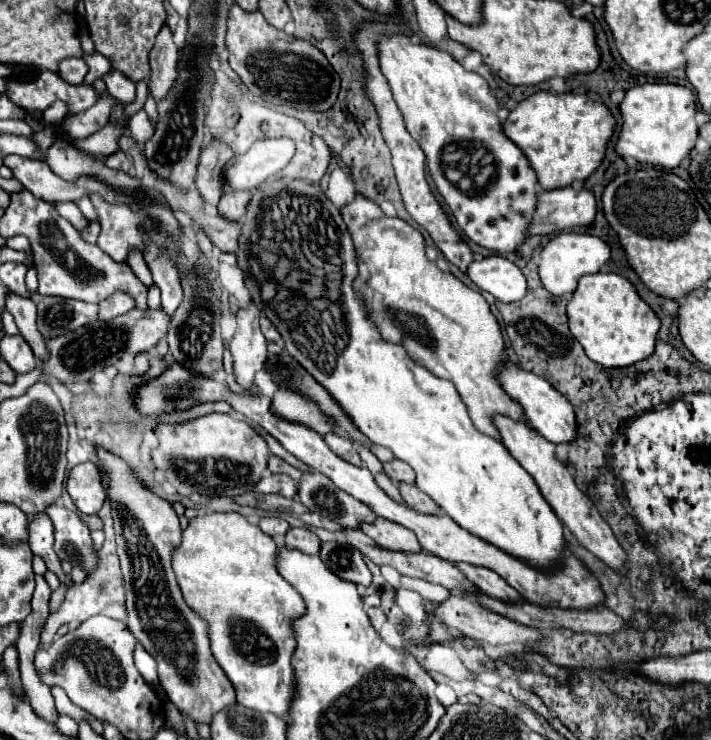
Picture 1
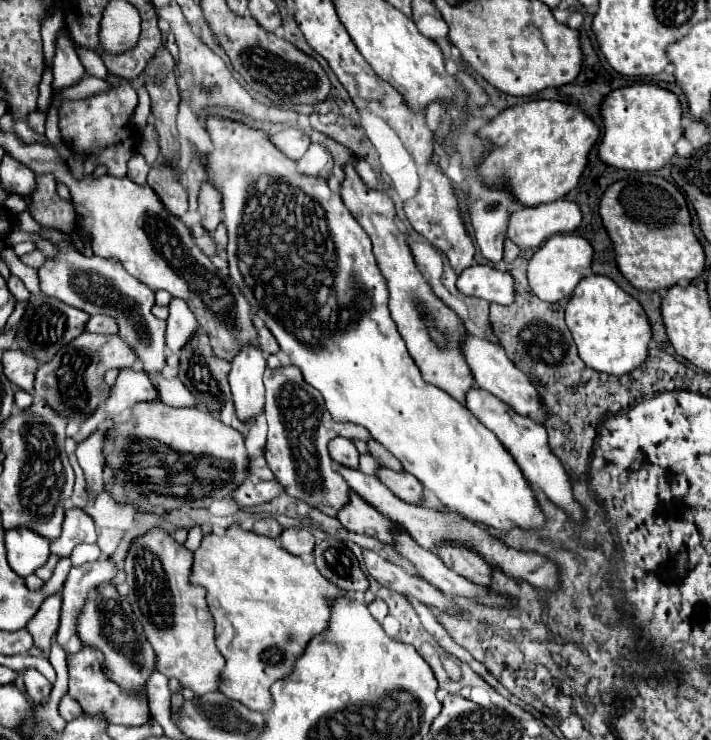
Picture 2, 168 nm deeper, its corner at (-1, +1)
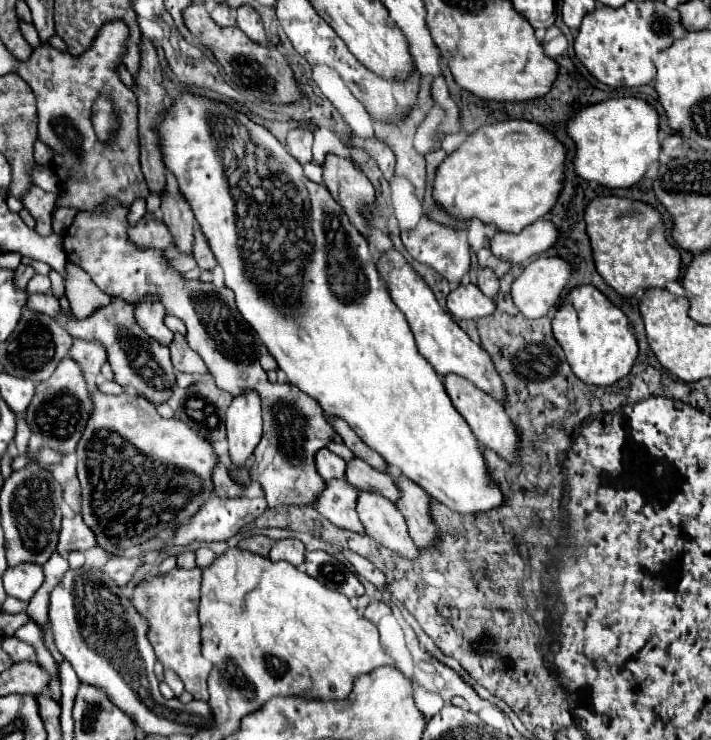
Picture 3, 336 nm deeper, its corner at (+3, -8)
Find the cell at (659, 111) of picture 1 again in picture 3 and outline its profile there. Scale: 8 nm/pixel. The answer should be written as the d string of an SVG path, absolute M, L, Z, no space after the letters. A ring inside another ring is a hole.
M636 97L606 99L586 107L568 121L568 133L576 143L576 173L586 181L598 181L610 189L632 187L646 175L650 163L658 161L662 149L658 139L658 123L658 111L644 99Z

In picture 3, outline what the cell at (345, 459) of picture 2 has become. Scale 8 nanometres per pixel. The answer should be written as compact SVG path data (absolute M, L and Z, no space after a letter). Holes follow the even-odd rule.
M326 447L316 453L316 467L326 481L346 477L346 461L342 457L338 457L336 453L328 451Z

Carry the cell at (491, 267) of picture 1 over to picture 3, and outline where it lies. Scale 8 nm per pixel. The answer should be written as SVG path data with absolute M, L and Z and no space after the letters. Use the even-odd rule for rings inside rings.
M458 285L448 295L448 311L456 319L478 319L496 311L496 301L480 291L478 285Z

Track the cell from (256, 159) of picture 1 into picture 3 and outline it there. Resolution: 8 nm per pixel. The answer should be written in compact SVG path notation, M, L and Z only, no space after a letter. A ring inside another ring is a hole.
M292 129L286 137L286 151L298 163L308 163L312 159L312 133L304 129Z

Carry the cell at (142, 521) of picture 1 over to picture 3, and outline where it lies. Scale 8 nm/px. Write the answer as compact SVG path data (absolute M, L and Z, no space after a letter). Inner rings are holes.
M174 567L166 575L150 575L146 581L140 581L134 591L132 591L132 605L136 611L148 621L148 641L152 643L158 661L162 663L164 669L172 669L182 681L188 693L192 693L194 699L208 701L208 689L206 689L206 679L212 671L212 663L208 663L202 657L202 631L200 631L200 619L198 619L198 609L200 609L200 569L182 569Z

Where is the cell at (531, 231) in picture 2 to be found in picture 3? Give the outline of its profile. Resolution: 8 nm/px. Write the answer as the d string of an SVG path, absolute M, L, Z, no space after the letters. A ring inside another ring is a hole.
M538 219L520 233L498 231L490 241L490 249L496 257L508 263L524 263L548 251L558 241L558 237L560 231L550 219Z

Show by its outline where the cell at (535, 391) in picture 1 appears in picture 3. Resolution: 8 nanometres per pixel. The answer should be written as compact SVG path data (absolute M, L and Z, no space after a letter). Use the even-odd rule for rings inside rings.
M386 251L378 259L376 267L378 267L380 275L384 277L384 281L388 283L392 301L404 313L404 317L412 329L412 335L418 345L418 353L438 371L438 375L448 375L448 373L460 375L460 377L468 379L470 383L474 383L484 393L492 395L492 399L504 403L504 399L506 399L504 381L502 381L500 373L496 371L492 357L464 333L464 329L452 319L450 313L446 313L440 307L434 293L430 291L430 287L414 273L414 269L406 263L406 259L398 251Z

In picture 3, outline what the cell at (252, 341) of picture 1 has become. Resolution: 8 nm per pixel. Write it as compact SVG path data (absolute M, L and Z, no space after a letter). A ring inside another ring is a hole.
M248 389L232 399L226 411L226 433L232 463L244 465L262 437L262 405L256 391Z

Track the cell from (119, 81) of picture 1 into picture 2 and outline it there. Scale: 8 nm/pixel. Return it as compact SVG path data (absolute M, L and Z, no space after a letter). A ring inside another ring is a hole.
M78 46L76 50L78 50L78 58L80 58L80 62L84 64L84 68L86 68L88 74L98 76L98 78L102 78L102 80L108 76L106 66L104 66L104 62L100 60L100 56L98 56L96 52L92 52L92 50L84 48L84 46Z

